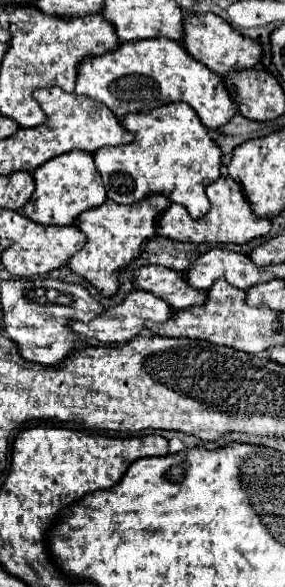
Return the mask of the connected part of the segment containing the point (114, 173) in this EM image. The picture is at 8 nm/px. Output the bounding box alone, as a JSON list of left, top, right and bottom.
[94,103,222,219]

